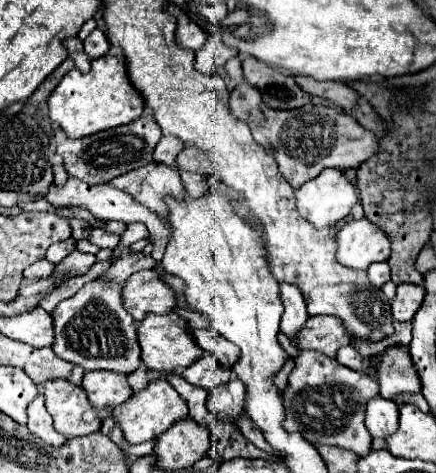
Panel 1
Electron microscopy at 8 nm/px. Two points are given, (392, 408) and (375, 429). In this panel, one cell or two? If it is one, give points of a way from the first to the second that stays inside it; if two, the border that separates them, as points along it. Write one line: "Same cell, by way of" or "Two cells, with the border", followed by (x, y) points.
Same cell, by way of (376, 409)

